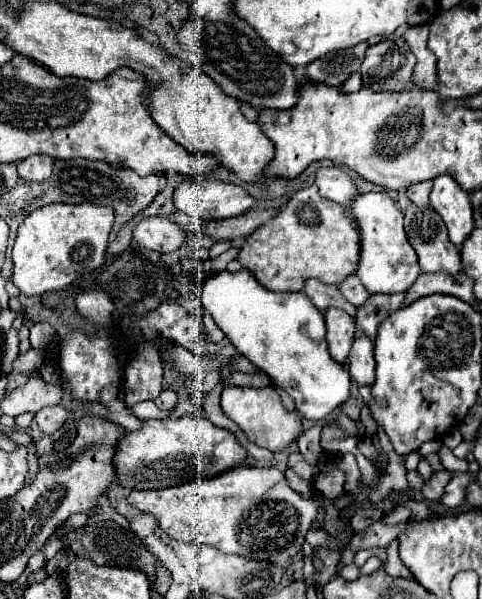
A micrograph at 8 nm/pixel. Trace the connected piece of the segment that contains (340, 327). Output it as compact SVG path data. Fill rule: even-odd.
M331 307L325 311L325 325L327 325L327 345L331 357L339 363L345 363L351 343L355 339L353 317L341 309Z

